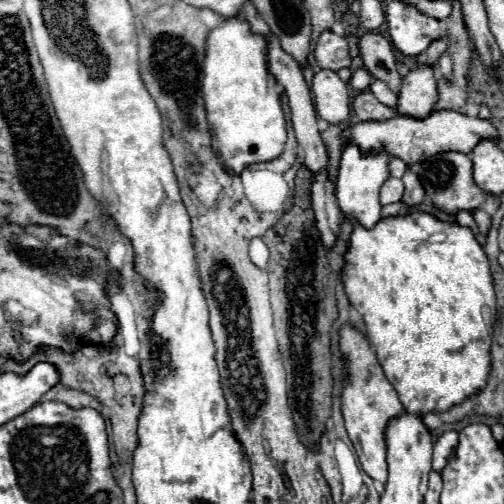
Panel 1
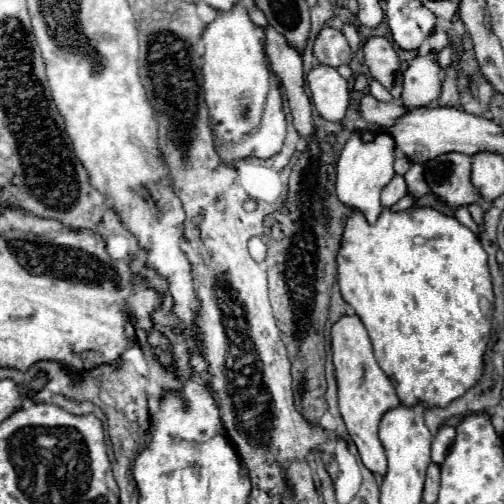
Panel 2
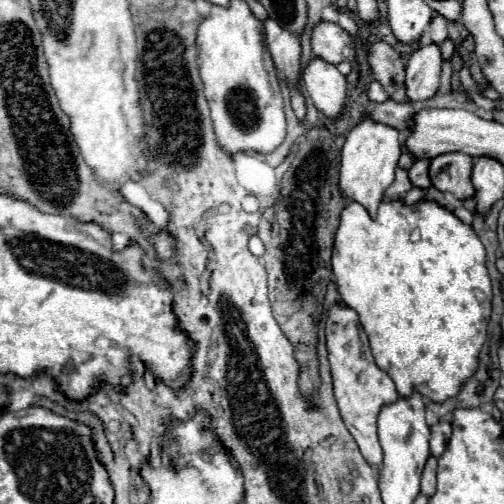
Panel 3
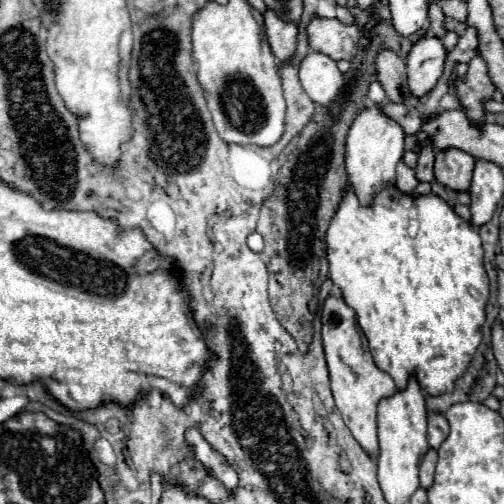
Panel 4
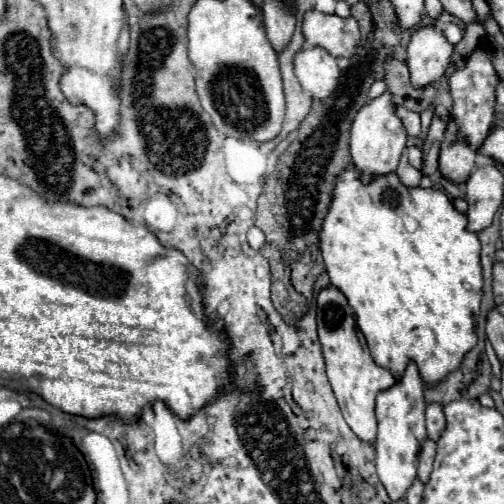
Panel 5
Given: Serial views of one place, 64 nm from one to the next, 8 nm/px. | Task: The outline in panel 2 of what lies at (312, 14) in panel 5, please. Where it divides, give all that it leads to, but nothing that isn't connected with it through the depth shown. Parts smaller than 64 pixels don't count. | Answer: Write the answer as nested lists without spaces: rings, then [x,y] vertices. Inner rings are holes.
[[[330,26],[322,28],[316,42],[314,42],[314,56],[320,64],[338,68],[342,64],[350,64],[352,50],[340,30],[334,30]]]

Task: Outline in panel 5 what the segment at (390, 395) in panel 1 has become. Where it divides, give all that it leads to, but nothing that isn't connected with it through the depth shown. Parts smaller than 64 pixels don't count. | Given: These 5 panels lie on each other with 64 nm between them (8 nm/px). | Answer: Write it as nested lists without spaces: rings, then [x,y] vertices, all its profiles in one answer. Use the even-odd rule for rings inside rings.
[[[326,288],[318,294],[318,308],[316,308],[316,320],[318,320],[318,336],[326,358],[326,372],[330,386],[336,394],[338,406],[342,410],[342,416],[346,424],[352,428],[352,432],[368,444],[374,444],[376,440],[376,416],[374,416],[374,402],[376,396],[384,390],[388,390],[392,384],[396,384],[394,376],[386,370],[376,366],[372,360],[366,342],[360,340],[354,310],[348,304],[346,296],[336,288]]]

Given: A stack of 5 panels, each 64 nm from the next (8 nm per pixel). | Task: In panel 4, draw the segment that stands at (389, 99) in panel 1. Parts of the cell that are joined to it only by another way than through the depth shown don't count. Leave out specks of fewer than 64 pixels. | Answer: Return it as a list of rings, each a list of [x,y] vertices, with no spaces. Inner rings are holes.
[[[372,82],[372,84],[370,84],[368,98],[370,98],[374,104],[384,104],[384,102],[388,100],[388,98],[386,98],[386,92],[384,92],[384,88],[382,88],[378,82]]]

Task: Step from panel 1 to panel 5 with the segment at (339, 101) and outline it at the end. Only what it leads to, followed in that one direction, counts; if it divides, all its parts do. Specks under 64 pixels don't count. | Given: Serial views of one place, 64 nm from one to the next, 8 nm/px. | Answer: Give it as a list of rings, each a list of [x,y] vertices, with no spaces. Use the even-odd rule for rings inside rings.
[[[304,46],[294,60],[298,82],[312,98],[324,100],[328,98],[340,80],[340,68],[336,58],[332,58],[324,48]]]

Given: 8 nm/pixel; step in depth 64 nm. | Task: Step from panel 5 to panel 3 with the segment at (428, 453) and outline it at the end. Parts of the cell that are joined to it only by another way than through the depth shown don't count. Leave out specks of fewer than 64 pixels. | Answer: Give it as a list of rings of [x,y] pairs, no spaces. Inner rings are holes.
[[[430,456],[426,462],[426,468],[422,472],[422,492],[424,496],[432,496],[432,492],[436,492],[436,458]]]

